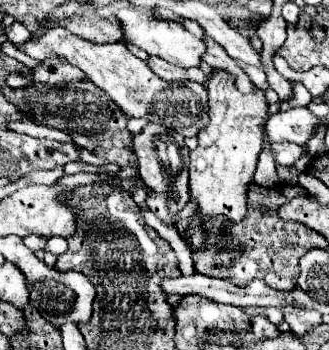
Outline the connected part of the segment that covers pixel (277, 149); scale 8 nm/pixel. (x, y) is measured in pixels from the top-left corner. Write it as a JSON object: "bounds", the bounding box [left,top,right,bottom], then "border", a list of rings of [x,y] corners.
{"bounds":[271,143,303,167],"border":[[[291,143],[271,145],[271,153],[275,157],[277,167],[291,167],[301,157],[301,151],[303,149],[299,145],[291,145]]]}

